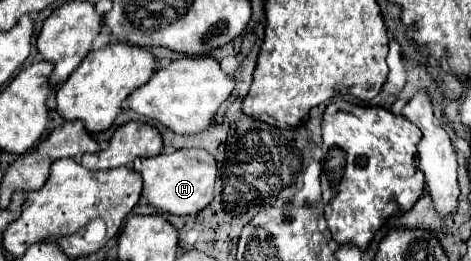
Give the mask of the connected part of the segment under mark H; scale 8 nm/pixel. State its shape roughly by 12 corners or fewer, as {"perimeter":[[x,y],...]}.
{"perimeter":[[204,149],[136,159],[142,197],[168,215],[212,201],[216,159]]}

